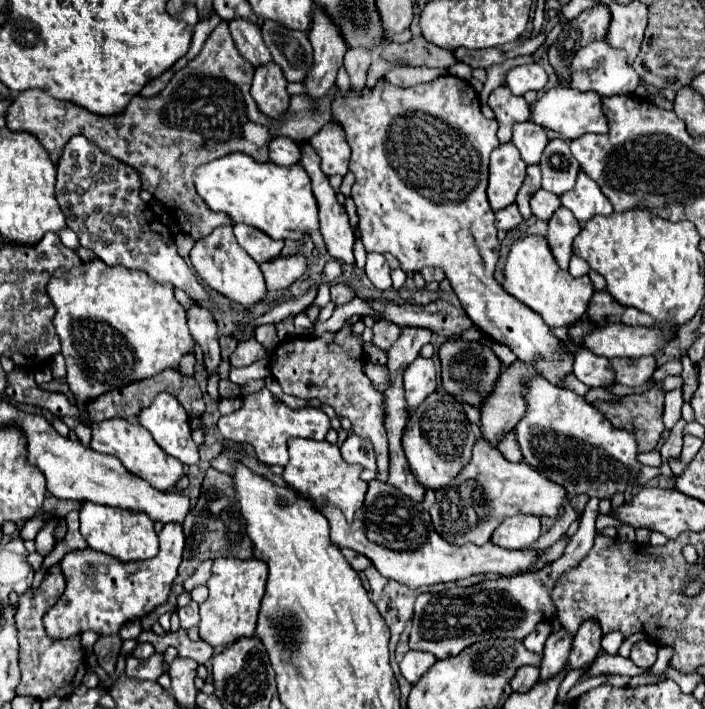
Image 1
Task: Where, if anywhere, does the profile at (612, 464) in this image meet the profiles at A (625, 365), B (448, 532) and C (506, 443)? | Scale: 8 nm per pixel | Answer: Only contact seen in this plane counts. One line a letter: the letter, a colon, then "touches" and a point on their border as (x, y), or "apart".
A: apart
B: touches (547, 478)
C: touches (518, 444)

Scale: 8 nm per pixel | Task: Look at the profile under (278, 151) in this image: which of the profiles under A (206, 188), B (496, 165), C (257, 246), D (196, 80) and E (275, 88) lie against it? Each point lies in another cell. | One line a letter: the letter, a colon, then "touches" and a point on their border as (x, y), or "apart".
A: touches (283, 165)
B: apart
C: apart
D: touches (286, 136)
E: apart

